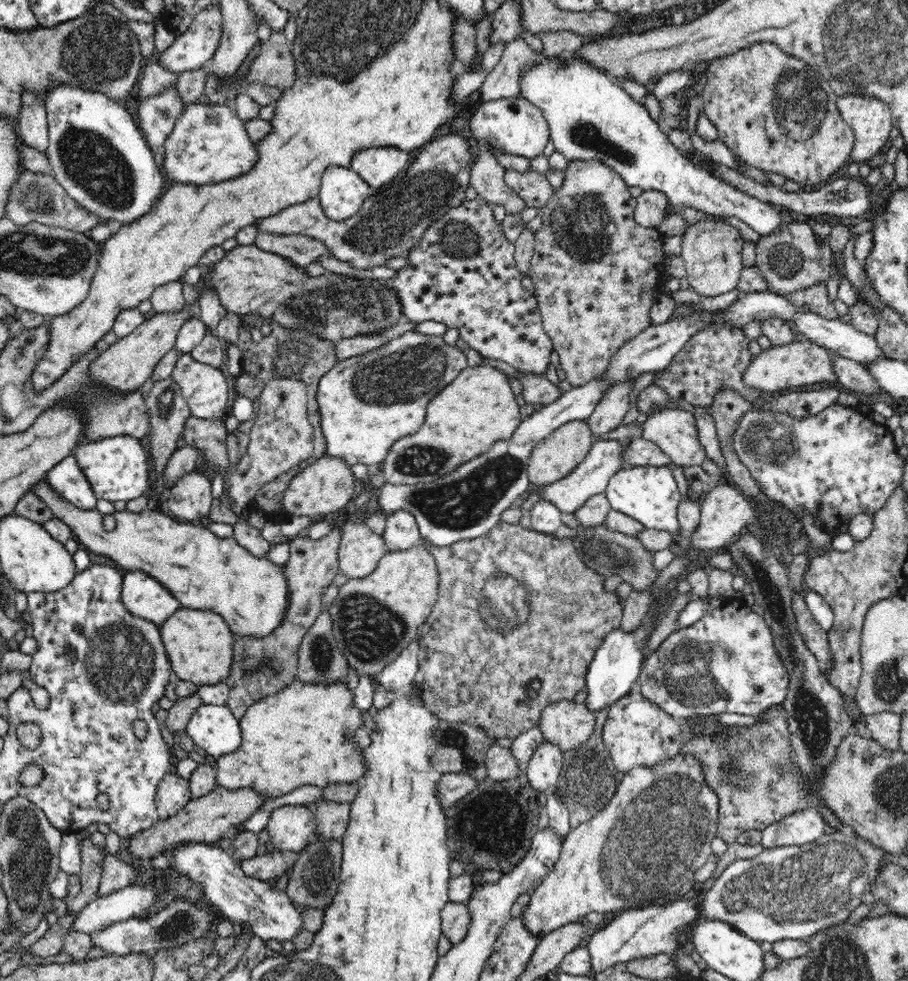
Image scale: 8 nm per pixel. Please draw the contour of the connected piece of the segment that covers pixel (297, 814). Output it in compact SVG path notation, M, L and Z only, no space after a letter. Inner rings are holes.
M286 805L271 812L266 830L269 832L269 841L277 850L300 853L306 848L316 824L312 807Z

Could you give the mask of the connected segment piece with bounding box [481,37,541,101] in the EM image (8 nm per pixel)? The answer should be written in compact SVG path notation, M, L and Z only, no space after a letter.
M522 38L504 45L504 52L481 87L484 101L517 97L521 94L520 81L541 54L533 50Z

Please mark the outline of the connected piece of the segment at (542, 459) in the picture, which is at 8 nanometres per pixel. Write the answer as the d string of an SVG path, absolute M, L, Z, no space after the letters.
M578 419L559 426L546 438L540 440L530 456L527 471L533 489L552 486L558 480L563 480L565 476L571 474L578 467L578 464L585 460L593 441L593 432L588 424L584 424L583 421Z

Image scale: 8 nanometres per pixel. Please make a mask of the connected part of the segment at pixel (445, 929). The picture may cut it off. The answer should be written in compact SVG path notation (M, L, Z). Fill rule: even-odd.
M448 901L441 910L441 935L453 945L460 944L466 936L471 925L470 911L464 903Z

